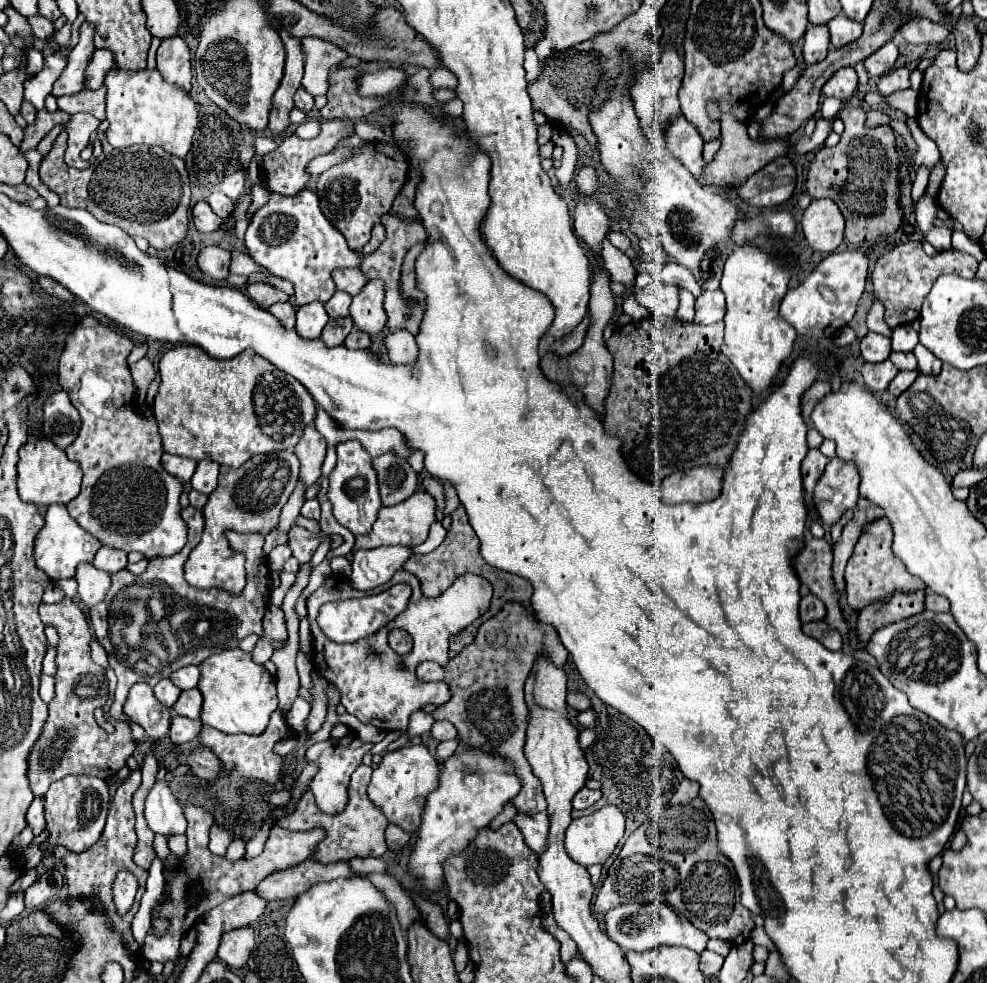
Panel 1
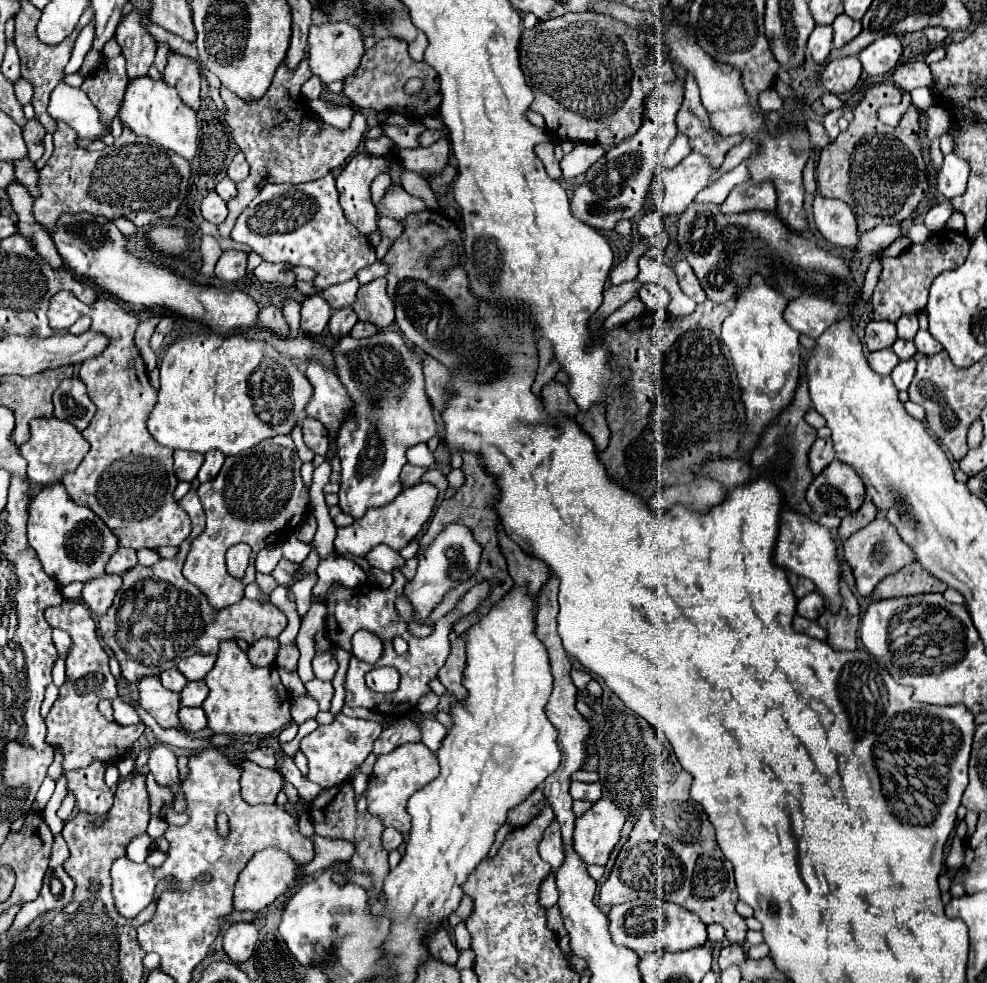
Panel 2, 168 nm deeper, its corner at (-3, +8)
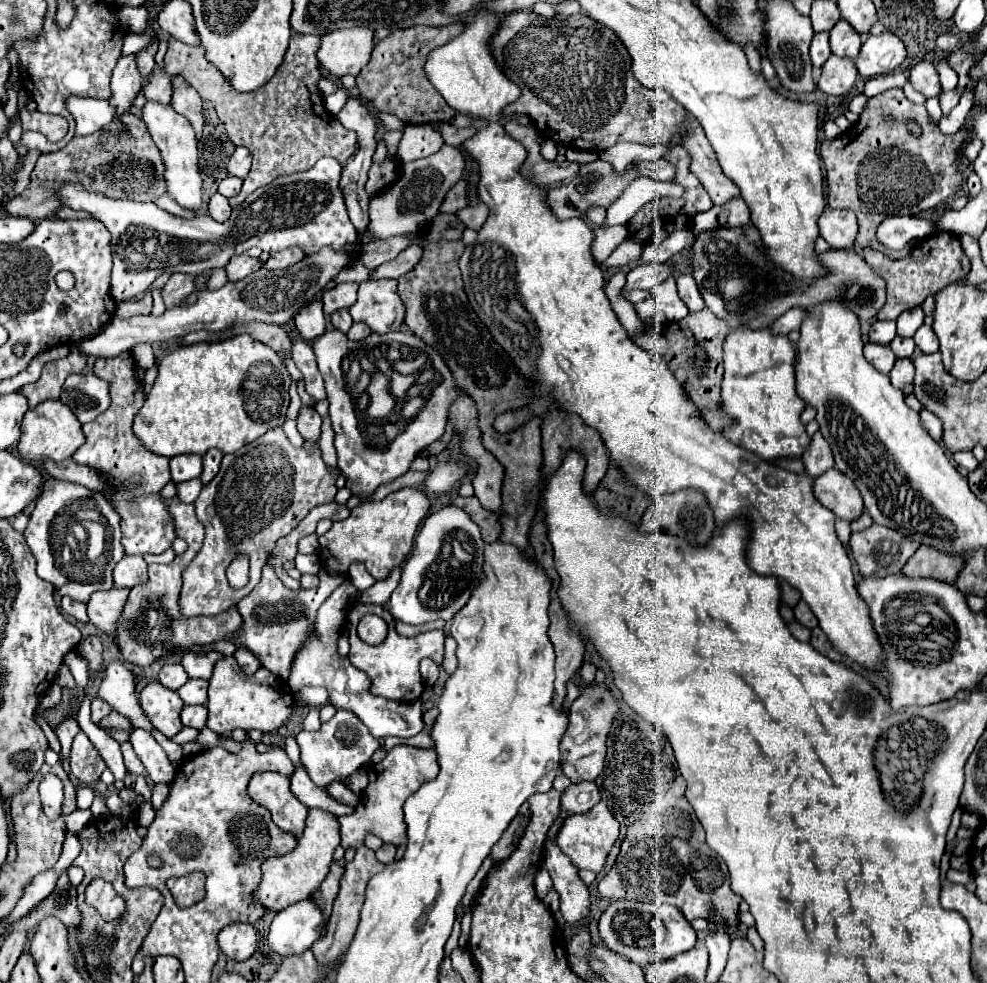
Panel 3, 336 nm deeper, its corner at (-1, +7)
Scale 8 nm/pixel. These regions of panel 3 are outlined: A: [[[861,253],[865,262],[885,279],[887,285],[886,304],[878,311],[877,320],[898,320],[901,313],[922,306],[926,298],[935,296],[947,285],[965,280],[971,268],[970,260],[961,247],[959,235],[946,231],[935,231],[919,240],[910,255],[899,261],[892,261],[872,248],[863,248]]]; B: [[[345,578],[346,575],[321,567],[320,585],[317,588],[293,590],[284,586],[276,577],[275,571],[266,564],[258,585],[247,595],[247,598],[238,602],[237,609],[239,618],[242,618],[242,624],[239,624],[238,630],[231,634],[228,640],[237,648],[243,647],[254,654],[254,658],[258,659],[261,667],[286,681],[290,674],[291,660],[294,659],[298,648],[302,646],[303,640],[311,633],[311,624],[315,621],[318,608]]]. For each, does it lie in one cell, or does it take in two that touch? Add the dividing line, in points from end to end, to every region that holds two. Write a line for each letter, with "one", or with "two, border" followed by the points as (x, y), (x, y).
A: one
B: one

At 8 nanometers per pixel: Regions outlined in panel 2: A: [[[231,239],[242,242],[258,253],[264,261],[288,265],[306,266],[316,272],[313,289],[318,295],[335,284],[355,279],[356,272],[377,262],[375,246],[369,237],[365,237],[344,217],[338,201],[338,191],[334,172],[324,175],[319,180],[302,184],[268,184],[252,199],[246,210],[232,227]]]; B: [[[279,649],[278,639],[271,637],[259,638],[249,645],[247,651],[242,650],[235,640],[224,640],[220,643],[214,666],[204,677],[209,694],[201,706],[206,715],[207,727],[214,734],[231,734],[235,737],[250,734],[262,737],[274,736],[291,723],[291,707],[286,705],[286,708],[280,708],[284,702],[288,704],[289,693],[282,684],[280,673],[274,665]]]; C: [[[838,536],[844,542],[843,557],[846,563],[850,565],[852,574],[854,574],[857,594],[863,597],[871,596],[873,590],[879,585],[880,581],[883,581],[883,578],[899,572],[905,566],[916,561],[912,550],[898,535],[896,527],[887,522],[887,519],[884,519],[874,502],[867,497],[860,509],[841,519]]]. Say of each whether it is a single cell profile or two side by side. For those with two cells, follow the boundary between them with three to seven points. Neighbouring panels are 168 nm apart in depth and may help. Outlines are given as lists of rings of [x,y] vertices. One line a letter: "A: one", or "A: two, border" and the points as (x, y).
A: one
B: two, border (247, 651), (247, 657), (254, 665), (273, 664)
C: two, border (879, 514), (866, 526), (858, 529), (843, 541)

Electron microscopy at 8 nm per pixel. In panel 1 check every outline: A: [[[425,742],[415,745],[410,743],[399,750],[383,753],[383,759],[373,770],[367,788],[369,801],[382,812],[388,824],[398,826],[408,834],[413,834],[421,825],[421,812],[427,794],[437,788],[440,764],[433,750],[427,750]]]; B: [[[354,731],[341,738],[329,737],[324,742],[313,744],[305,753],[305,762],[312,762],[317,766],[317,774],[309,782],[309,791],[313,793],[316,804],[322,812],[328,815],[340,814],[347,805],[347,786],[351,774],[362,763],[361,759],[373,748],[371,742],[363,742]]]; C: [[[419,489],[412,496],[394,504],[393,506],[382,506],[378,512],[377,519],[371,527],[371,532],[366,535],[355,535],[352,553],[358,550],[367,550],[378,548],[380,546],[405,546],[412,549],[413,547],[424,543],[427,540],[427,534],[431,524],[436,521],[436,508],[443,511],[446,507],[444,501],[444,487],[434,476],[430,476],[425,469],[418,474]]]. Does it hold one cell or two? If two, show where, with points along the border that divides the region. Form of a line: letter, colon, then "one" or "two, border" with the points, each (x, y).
A: one
B: one
C: two, border (420, 487), (423, 487), (433, 497), (437, 507)

